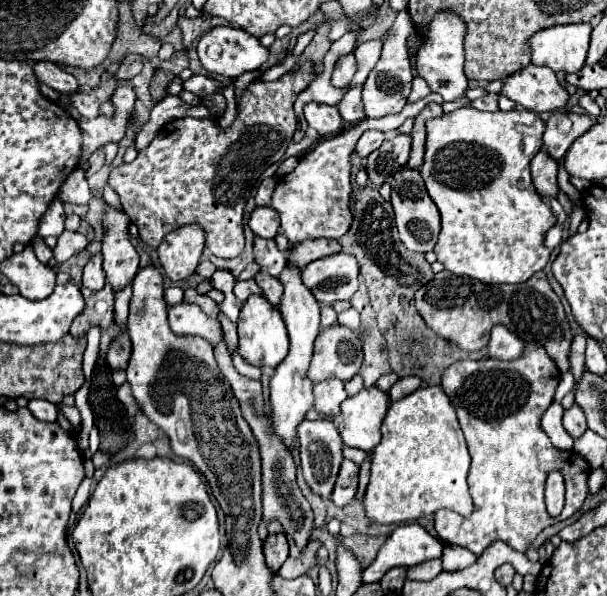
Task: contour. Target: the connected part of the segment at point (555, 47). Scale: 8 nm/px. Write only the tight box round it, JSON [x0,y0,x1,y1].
[530,23,590,73]

